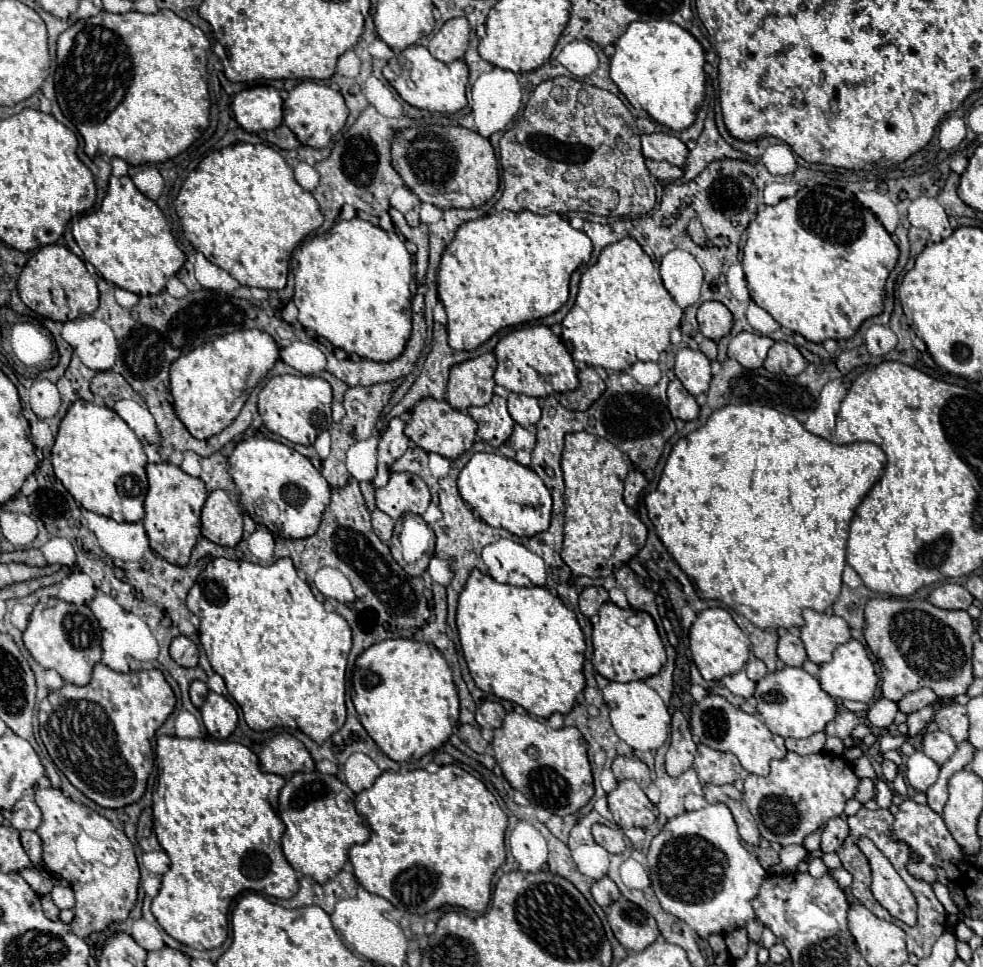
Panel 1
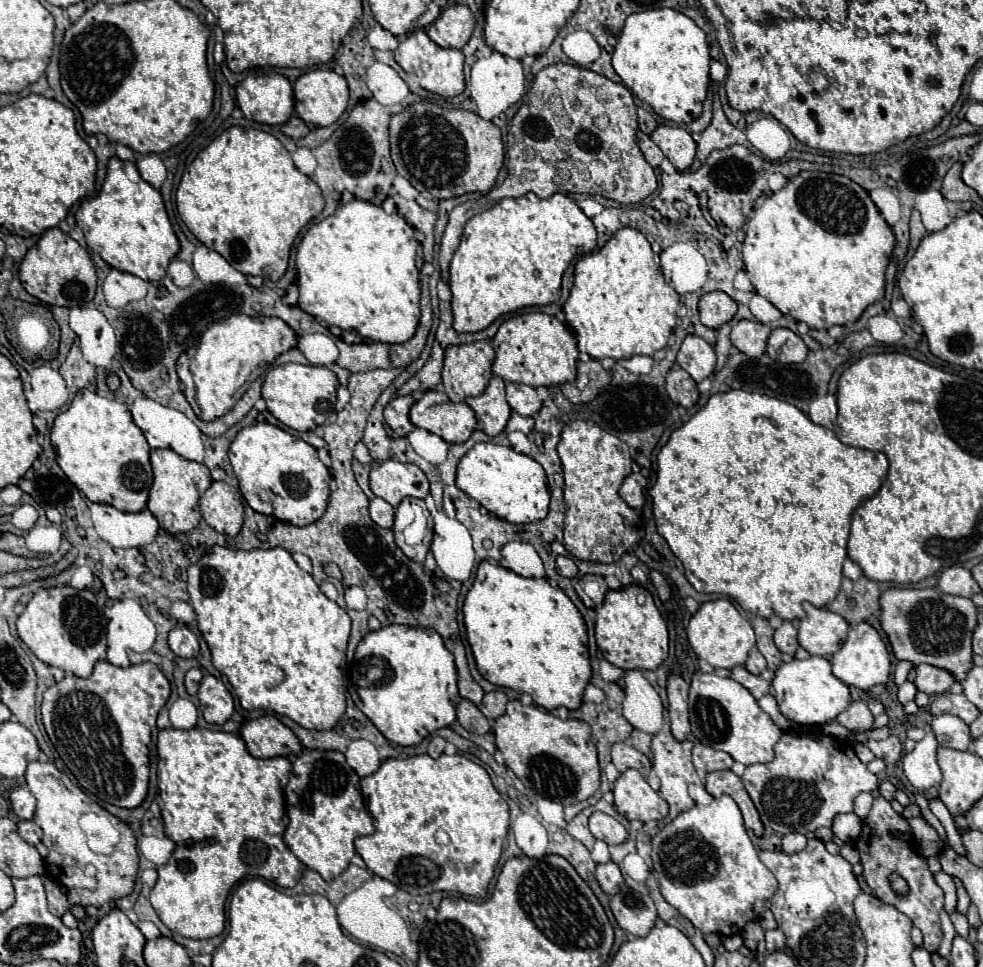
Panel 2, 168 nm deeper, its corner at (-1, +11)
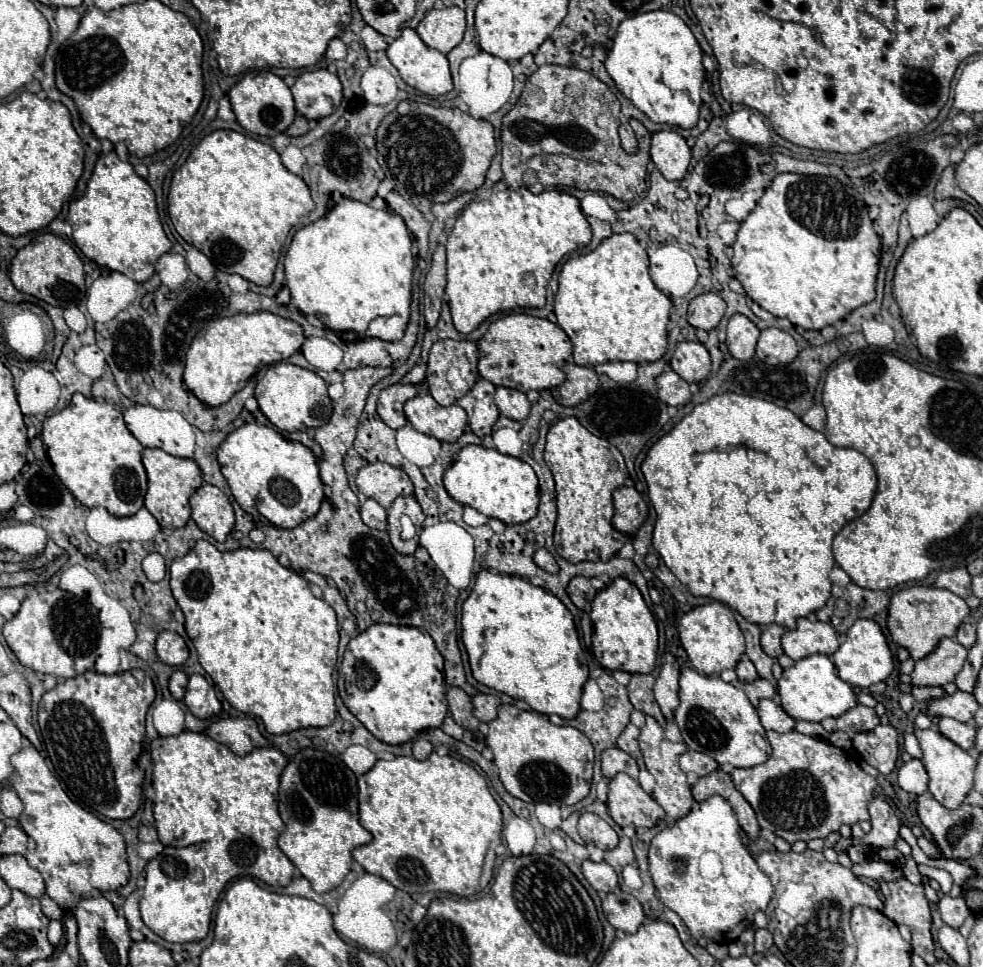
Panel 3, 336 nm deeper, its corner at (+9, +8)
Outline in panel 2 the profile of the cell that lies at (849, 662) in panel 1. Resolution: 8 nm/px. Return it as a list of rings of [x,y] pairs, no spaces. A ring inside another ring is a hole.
[[[867,622],[851,626],[849,636],[843,642],[841,650],[835,652],[829,658],[829,662],[833,666],[833,676],[835,678],[839,678],[847,686],[855,686],[855,688],[861,688],[861,690],[869,690],[871,686],[885,684],[889,680],[889,672],[891,672],[889,650],[887,650],[885,642],[881,640],[879,632],[875,628],[871,628]]]

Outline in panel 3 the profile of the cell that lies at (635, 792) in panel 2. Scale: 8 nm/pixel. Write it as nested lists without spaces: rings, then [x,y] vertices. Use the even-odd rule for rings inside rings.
[[[617,773],[617,777],[609,781],[607,807],[619,827],[653,827],[665,819],[661,805],[627,773]]]

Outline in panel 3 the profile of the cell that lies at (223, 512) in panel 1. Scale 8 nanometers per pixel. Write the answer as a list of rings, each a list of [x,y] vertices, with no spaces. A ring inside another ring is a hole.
[[[203,483],[191,495],[189,505],[191,517],[197,523],[197,527],[211,535],[215,541],[223,543],[235,523],[235,513],[229,497],[221,489]]]

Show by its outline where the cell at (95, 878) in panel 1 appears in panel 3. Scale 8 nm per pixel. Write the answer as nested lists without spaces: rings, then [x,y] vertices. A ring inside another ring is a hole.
[[[31,743],[15,753],[11,757],[11,763],[15,767],[15,777],[11,775],[11,785],[25,803],[19,823],[23,831],[37,843],[35,851],[25,853],[25,859],[43,875],[47,895],[61,909],[73,909],[83,895],[91,893],[91,889],[103,893],[127,885],[129,865],[121,833],[109,823],[93,817],[91,813],[75,805]]]

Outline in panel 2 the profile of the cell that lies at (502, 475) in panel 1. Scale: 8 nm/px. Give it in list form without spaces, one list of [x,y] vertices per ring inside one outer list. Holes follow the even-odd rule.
[[[493,442],[475,444],[457,466],[457,488],[511,524],[529,524],[543,520],[549,512],[545,470],[531,456],[515,452],[511,446],[499,446]]]

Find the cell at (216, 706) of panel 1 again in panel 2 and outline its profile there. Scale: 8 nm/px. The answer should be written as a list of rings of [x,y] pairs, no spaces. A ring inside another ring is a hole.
[[[205,674],[197,692],[203,718],[209,724],[225,724],[235,712],[235,702],[229,690],[221,680],[211,674]]]

